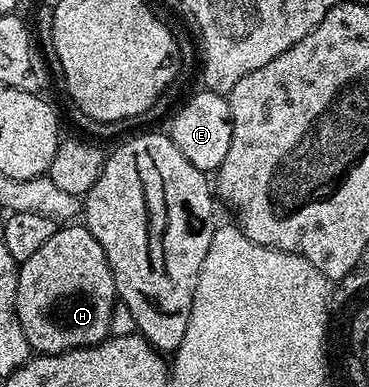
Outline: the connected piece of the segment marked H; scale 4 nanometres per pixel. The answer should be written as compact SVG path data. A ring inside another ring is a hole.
M68 223L57 228L56 233L19 266L16 314L18 323L22 323L29 350L37 354L65 353L107 341L113 332L112 312L115 309L118 309L118 298L110 263L106 263L106 255L98 239L94 239L83 224Z

